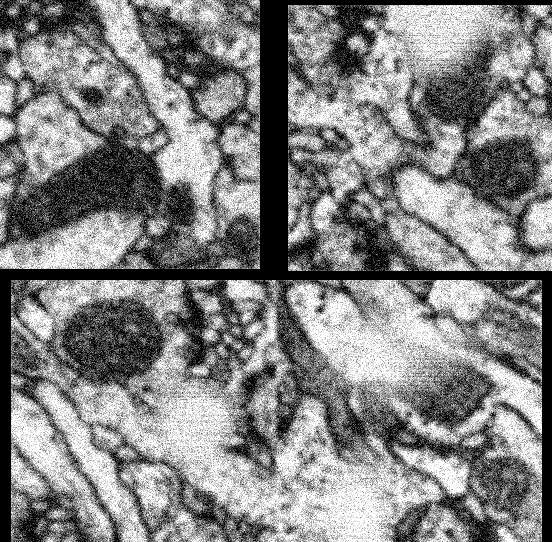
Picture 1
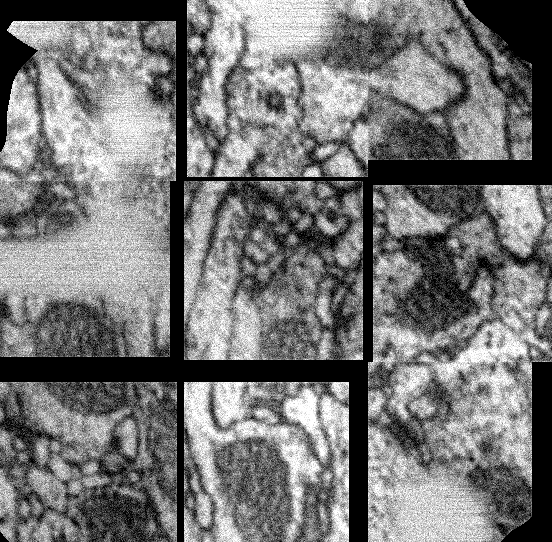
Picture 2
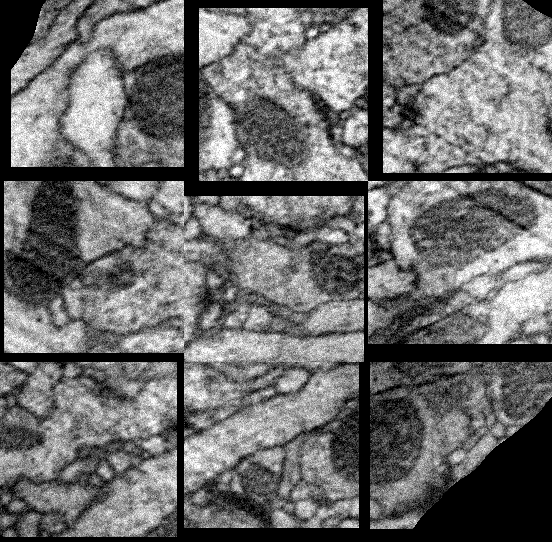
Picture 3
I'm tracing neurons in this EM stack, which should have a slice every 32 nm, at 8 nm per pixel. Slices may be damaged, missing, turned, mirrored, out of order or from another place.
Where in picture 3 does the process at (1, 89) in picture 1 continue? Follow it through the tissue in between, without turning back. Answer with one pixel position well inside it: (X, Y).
(177, 187)

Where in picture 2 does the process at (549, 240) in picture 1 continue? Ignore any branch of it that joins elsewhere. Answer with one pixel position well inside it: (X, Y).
(412, 75)

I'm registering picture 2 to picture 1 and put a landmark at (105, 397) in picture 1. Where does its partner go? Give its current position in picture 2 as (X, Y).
(124, 310)

